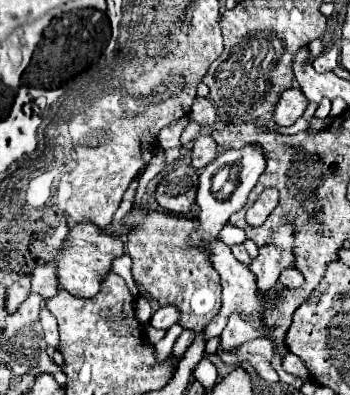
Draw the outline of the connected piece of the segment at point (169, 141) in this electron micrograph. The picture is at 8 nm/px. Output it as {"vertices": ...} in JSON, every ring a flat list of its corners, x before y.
{"vertices":[[182,117,182,119,170,123,168,127,164,127,164,129,160,131,160,135,158,135,158,145,160,145,162,149,178,147,178,145,180,145,180,133,182,133,184,127,188,125,188,121,190,121,188,117]]}

